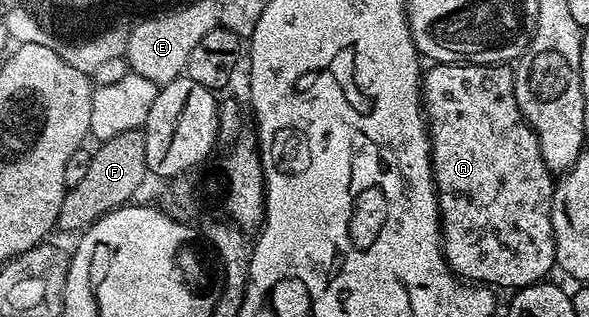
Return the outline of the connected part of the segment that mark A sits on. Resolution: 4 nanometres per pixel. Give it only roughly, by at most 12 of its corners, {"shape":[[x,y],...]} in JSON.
{"shape":[[439,64],[423,107],[441,251],[516,290],[554,271],[554,173],[513,68]]}

